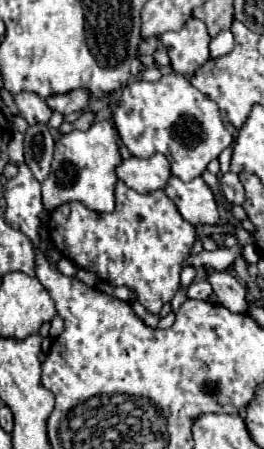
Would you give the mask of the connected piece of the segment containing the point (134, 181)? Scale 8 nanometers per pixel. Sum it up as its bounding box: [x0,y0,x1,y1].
[115,153,171,193]

